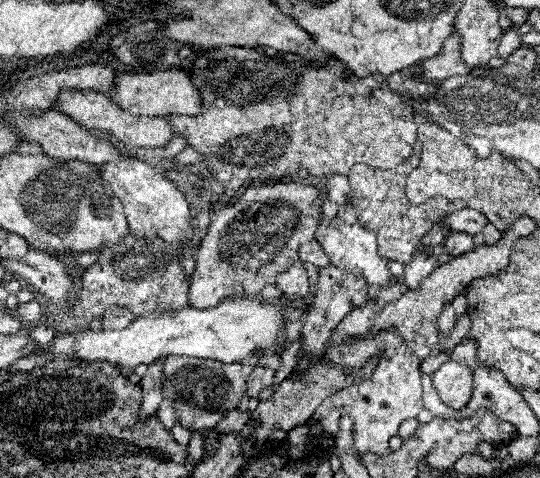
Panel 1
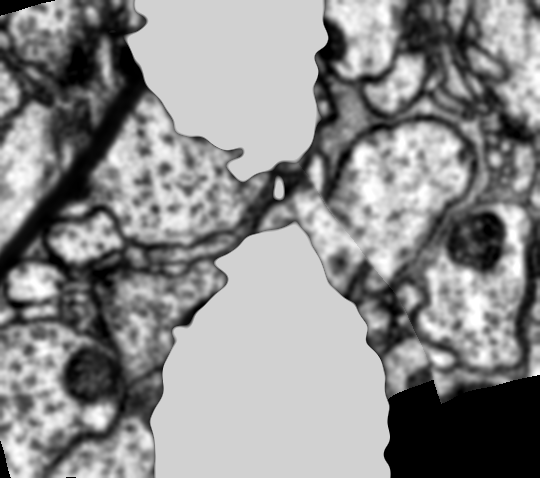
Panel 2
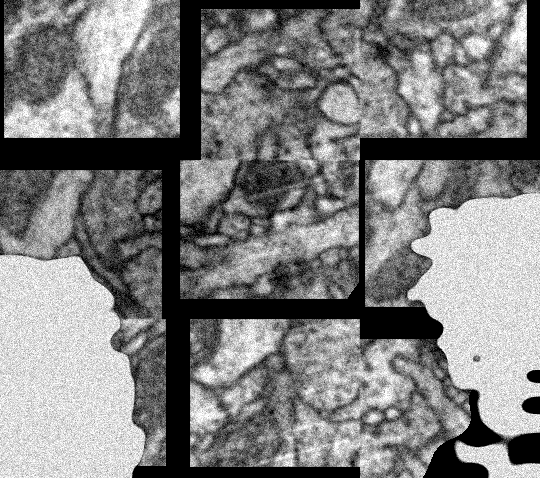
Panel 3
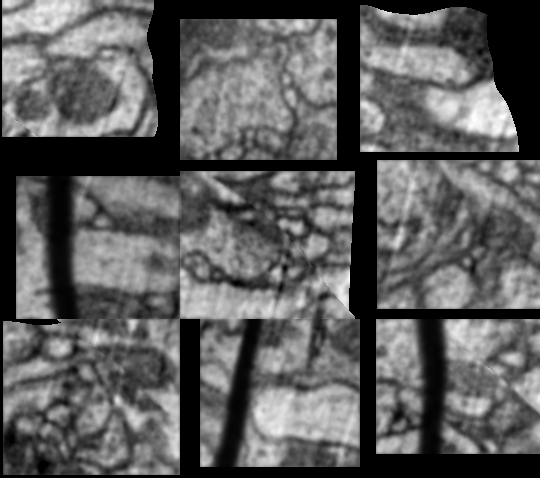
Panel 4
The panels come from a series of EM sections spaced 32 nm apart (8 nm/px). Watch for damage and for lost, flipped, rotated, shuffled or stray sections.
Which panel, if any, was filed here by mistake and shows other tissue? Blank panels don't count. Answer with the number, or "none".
2

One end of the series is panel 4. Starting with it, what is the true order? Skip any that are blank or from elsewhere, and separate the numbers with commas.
4, 1, 3

